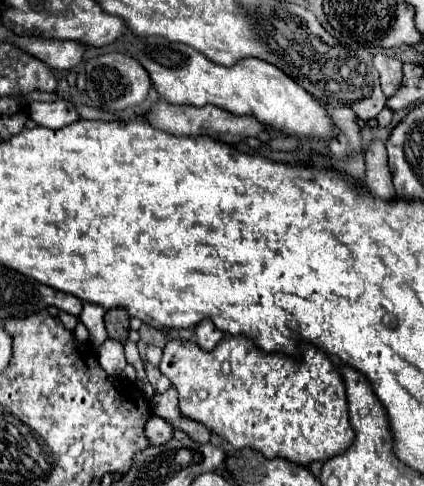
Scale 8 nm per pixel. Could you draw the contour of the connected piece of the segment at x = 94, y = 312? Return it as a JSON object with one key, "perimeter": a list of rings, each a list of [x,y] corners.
{"perimeter":[[[84,304],[84,310],[82,310],[82,314],[80,314],[80,322],[88,328],[88,332],[90,332],[90,342],[96,346],[96,350],[98,350],[98,346],[102,346],[102,342],[108,338],[108,334],[106,334],[106,330],[104,330],[104,322],[102,322],[102,318],[104,318],[104,308],[100,308],[100,306],[96,306],[96,304]]]}

